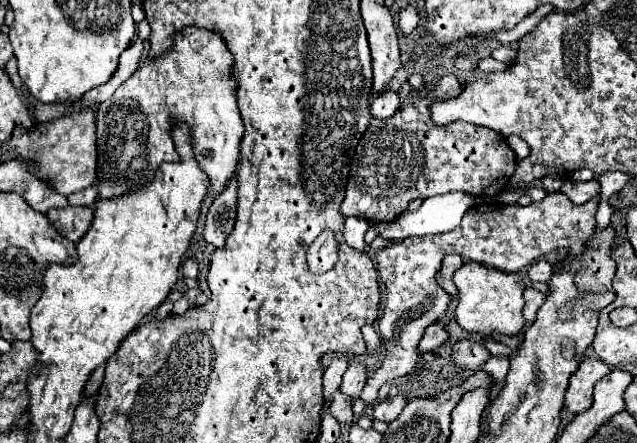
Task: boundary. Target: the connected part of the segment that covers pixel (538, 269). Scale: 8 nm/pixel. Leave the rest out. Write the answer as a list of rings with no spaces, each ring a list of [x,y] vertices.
[[[538,260],[528,268],[528,276],[532,282],[548,282],[552,276],[552,264],[548,260]]]

